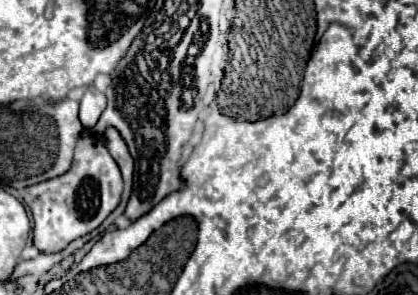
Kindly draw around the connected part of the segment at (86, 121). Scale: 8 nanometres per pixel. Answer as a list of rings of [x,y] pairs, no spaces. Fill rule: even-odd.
[[[96,92],[96,94],[84,94],[80,100],[80,122],[84,128],[94,128],[106,108],[106,98]]]

